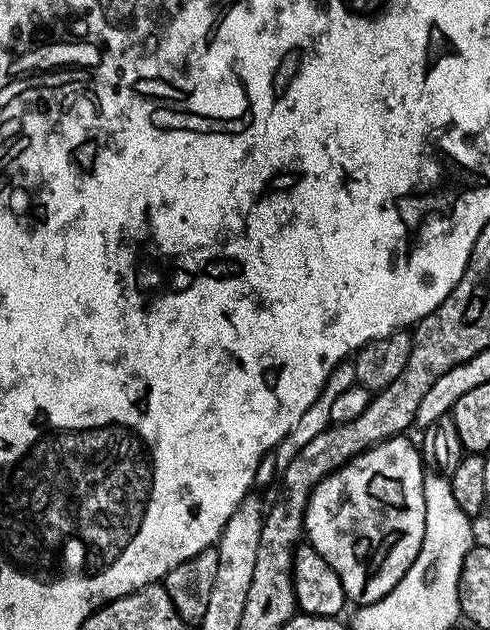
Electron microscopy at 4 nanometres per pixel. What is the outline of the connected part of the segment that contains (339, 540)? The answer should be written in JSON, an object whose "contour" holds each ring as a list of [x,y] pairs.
{"contour":[[[405,434],[392,436],[390,440],[379,442],[366,452],[360,452],[337,471],[323,478],[315,486],[305,507],[305,530],[308,547],[313,548],[339,574],[343,582],[346,601],[360,606],[379,602],[411,570],[411,562],[423,546],[425,533],[425,503],[423,502],[423,482],[427,469],[421,463],[421,454],[416,443],[409,441]]]}

